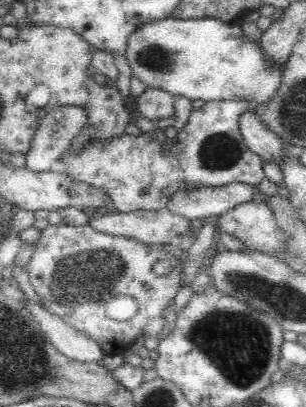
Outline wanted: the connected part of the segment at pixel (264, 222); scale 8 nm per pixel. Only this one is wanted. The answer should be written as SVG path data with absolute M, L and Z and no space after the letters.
M263 201L243 203L218 217L218 221L223 231L237 238L247 249L278 258L287 253L285 234L277 226L272 210Z

